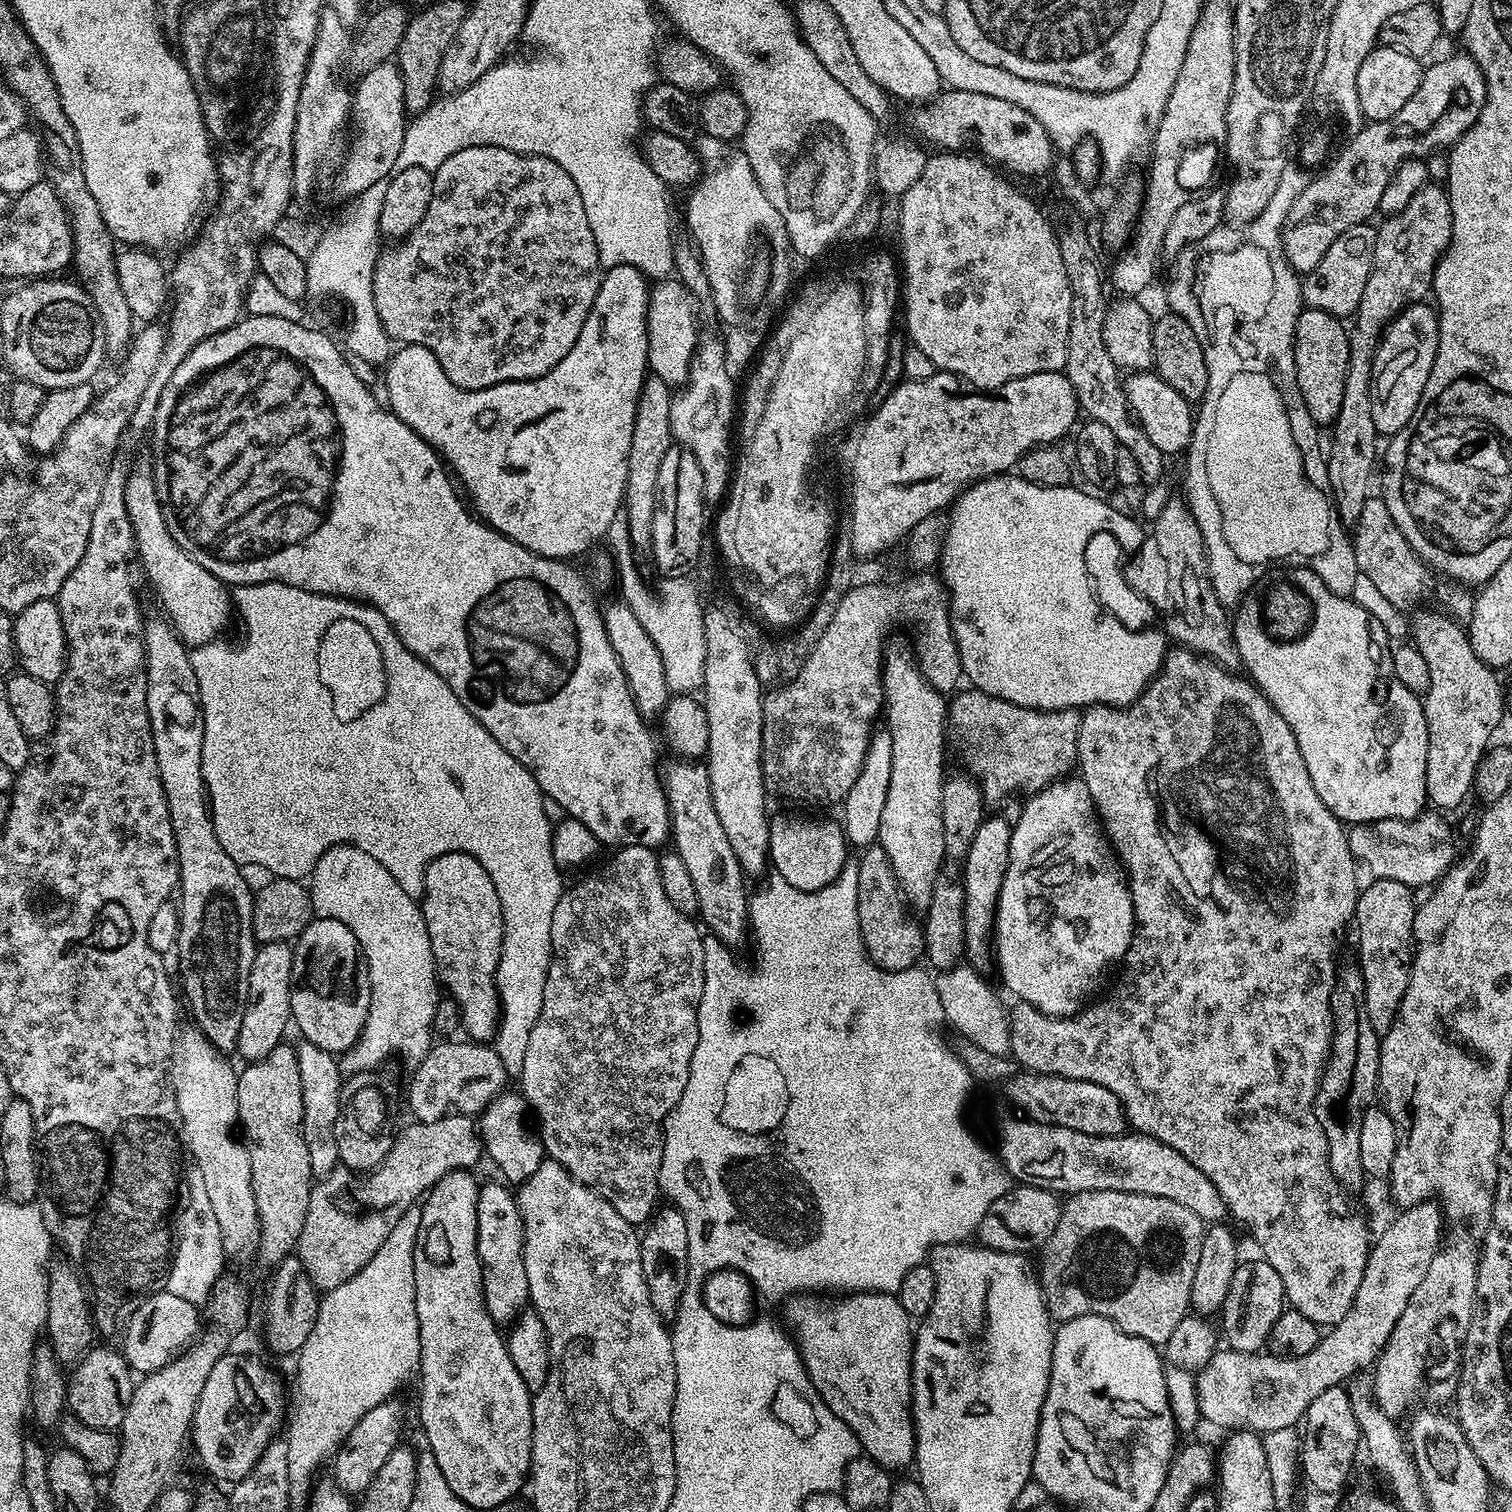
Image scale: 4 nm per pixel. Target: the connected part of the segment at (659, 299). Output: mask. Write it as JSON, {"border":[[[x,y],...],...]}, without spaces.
{"border":[[[678,278],[653,283],[648,293],[648,366],[653,375],[662,378],[669,386],[682,386],[688,380],[688,367],[698,343],[696,304],[698,298]]]}

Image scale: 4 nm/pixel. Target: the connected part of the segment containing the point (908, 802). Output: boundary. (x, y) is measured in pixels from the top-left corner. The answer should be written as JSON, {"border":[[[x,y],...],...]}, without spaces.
{"border":[[[889,651],[884,657],[884,667],[882,671],[884,673],[884,703],[886,705],[886,720],[888,716],[886,730],[892,739],[892,765],[890,766],[890,786],[886,790],[886,806],[882,809],[882,826],[880,827],[880,838],[878,843],[882,846],[882,850],[886,850],[886,858],[890,858],[890,866],[898,878],[900,891],[904,893],[905,901],[907,901],[913,909],[920,908],[919,910],[926,910],[930,906],[930,898],[934,894],[936,878],[941,875],[943,869],[940,867],[942,867],[943,864],[946,864],[944,843],[942,842],[942,790],[944,789],[944,782],[946,779],[946,771],[944,772],[944,736],[946,740],[948,704],[946,703],[945,693],[934,690],[934,686],[930,686],[930,682],[926,682],[926,678],[921,674],[911,651]]]}

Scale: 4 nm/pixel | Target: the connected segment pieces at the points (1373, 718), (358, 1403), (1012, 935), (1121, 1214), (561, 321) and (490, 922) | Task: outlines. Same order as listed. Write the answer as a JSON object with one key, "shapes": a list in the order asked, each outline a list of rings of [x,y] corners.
{"shapes":[[[[1305,571],[1304,580],[1296,580],[1293,584],[1276,584],[1264,596],[1264,604],[1256,600],[1245,599],[1235,609],[1232,637],[1236,643],[1236,649],[1240,655],[1240,663],[1243,671],[1247,673],[1253,684],[1259,688],[1260,693],[1272,703],[1274,710],[1286,718],[1286,726],[1294,734],[1294,738],[1300,747],[1302,762],[1306,762],[1306,770],[1310,770],[1310,778],[1314,782],[1314,791],[1318,798],[1326,802],[1326,806],[1345,825],[1369,824],[1375,820],[1412,820],[1425,811],[1429,803],[1428,787],[1426,786],[1426,750],[1428,749],[1428,731],[1426,730],[1426,718],[1424,717],[1424,705],[1417,693],[1406,687],[1399,675],[1392,672],[1392,652],[1388,649],[1390,637],[1388,631],[1362,606],[1355,604],[1347,596],[1339,596],[1330,591],[1326,582],[1318,578],[1314,571]]],[[[409,1210],[398,1218],[398,1226],[390,1230],[390,1238],[378,1246],[378,1254],[354,1274],[354,1278],[334,1286],[320,1296],[318,1318],[310,1338],[301,1346],[296,1360],[296,1389],[290,1392],[290,1419],[286,1424],[286,1470],[288,1471],[288,1503],[293,1509],[307,1509],[312,1475],[335,1457],[354,1426],[372,1408],[393,1399],[396,1391],[417,1375],[420,1366],[418,1310],[414,1298],[414,1246],[420,1229],[419,1211]]],[[[1061,778],[1046,786],[1041,792],[1029,795],[1023,801],[1024,809],[1018,824],[1012,826],[1010,838],[1010,858],[1006,866],[1006,874],[1002,878],[1002,890],[996,903],[996,931],[994,933],[994,964],[1000,967],[1000,976],[1004,984],[1016,995],[1017,1001],[1034,1006],[1048,1016],[1074,1016],[1085,1007],[1088,995],[1096,988],[1096,983],[1104,976],[1104,971],[1112,963],[1123,961],[1126,950],[1132,944],[1136,930],[1136,915],[1132,905],[1132,891],[1128,889],[1127,875],[1112,847],[1096,815],[1092,805],[1090,790],[1086,790],[1084,781],[1079,778]]],[[[1094,1190],[1069,1195],[1063,1201],[1058,1226],[1054,1226],[1054,1234],[1050,1234],[1050,1238],[1038,1252],[1040,1292],[1044,1295],[1044,1304],[1048,1307],[1049,1316],[1053,1321],[1063,1322],[1082,1318],[1086,1314],[1098,1314],[1102,1318],[1112,1320],[1114,1326],[1118,1326],[1126,1334],[1137,1336],[1157,1346],[1167,1344],[1170,1334],[1174,1334],[1174,1329],[1178,1327],[1178,1322],[1182,1322],[1185,1316],[1189,1315],[1192,1307],[1190,1286],[1194,1282],[1194,1270],[1198,1267],[1198,1258],[1202,1254],[1202,1238],[1205,1231],[1205,1221],[1200,1220],[1198,1214],[1194,1214],[1194,1210],[1186,1210],[1186,1206],[1178,1206],[1178,1202],[1170,1202],[1170,1198],[1154,1198],[1146,1194],[1130,1194],[1118,1190]]],[[[470,146],[466,150],[458,150],[458,154],[450,154],[450,158],[446,158],[446,162],[442,162],[442,166],[438,166],[434,170],[433,197],[430,198],[425,216],[418,222],[416,228],[395,246],[397,248],[392,248],[388,253],[385,251],[378,256],[376,269],[374,270],[374,304],[377,307],[378,316],[381,318],[386,334],[401,345],[426,346],[426,350],[430,350],[430,354],[434,354],[434,358],[438,358],[446,378],[450,378],[450,382],[454,382],[454,386],[465,388],[471,392],[477,392],[490,386],[498,386],[507,380],[533,380],[539,376],[545,376],[550,370],[554,370],[554,366],[558,366],[558,362],[562,362],[562,358],[566,358],[566,354],[570,354],[574,342],[578,342],[578,334],[582,334],[582,322],[586,322],[586,318],[590,314],[590,306],[594,306],[594,298],[598,298],[598,290],[602,279],[602,265],[598,258],[598,246],[594,242],[594,230],[590,230],[590,222],[586,222],[586,206],[582,206],[582,194],[578,194],[578,186],[574,186],[574,178],[570,178],[570,174],[566,174],[566,170],[562,170],[562,166],[558,166],[558,162],[554,162],[550,158],[524,156],[521,152],[502,150],[498,146]]],[[[451,852],[434,858],[424,875],[422,911],[426,930],[430,934],[430,946],[434,950],[437,977],[447,995],[458,1002],[460,1027],[463,1035],[472,1042],[492,1042],[500,1027],[500,992],[496,989],[496,971],[504,945],[504,915],[498,890],[490,882],[490,874],[482,870],[482,862],[465,852]]]]}

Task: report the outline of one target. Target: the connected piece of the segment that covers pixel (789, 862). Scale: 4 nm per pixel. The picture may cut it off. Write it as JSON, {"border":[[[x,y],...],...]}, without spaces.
{"border":[[[808,816],[773,817],[769,823],[769,861],[775,873],[786,879],[790,886],[807,892],[817,892],[832,884],[848,862],[847,833],[839,821]]]}

